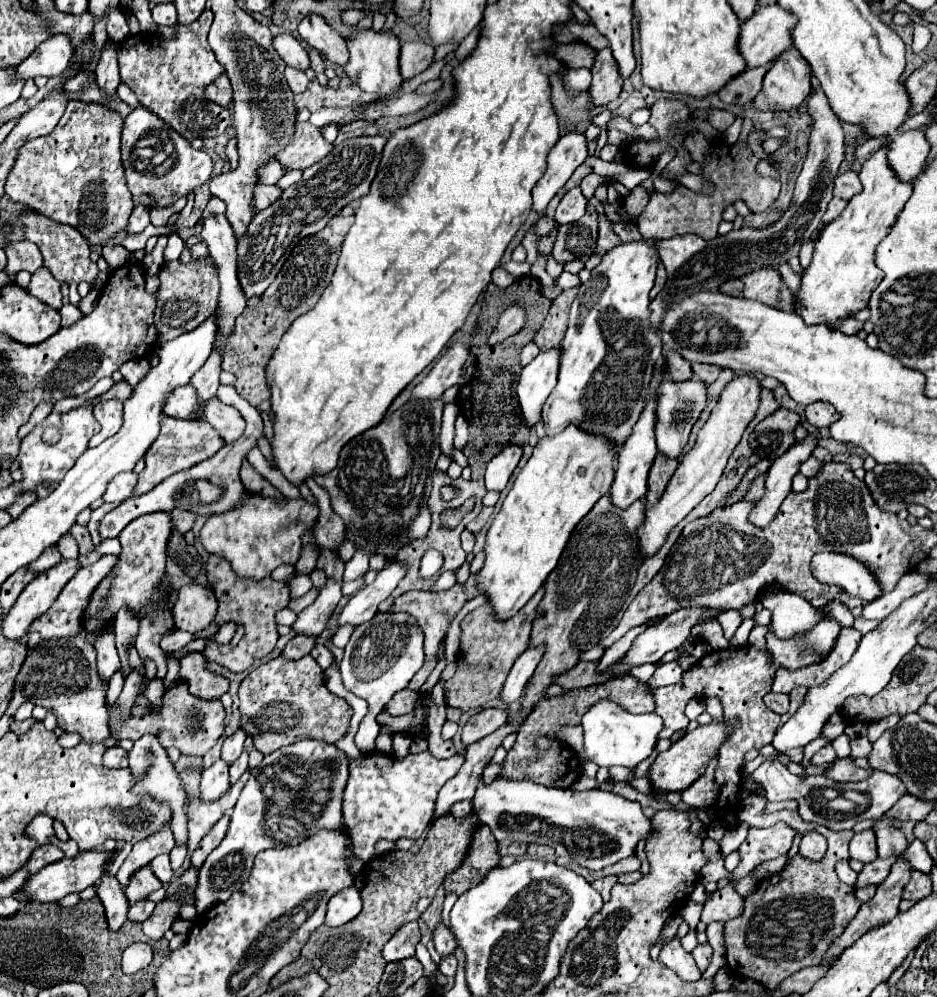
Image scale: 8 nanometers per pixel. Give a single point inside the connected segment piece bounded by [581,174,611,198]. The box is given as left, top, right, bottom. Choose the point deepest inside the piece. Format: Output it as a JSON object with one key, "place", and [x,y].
{"place":[590,182]}

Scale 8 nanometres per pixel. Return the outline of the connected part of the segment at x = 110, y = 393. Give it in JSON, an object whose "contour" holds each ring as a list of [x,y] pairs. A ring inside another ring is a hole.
{"contour":[[[119,380],[119,382],[115,382],[115,384],[101,396],[101,400],[111,400],[111,398],[115,398],[115,400],[125,402],[125,400],[131,396],[131,392],[133,392],[133,386],[131,386],[127,380]]]}

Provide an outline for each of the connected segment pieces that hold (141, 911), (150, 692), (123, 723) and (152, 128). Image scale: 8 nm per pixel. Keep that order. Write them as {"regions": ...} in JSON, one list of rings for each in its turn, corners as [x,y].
{"regions":[[[[139,900],[139,902],[135,902],[135,904],[131,906],[131,910],[129,910],[129,920],[133,920],[133,922],[143,922],[143,920],[147,920],[147,918],[151,916],[153,908],[155,908],[155,904],[153,904],[151,900]]],[[[153,678],[153,680],[147,680],[147,682],[145,682],[143,696],[145,696],[149,702],[155,702],[155,708],[161,704],[163,692],[165,692],[165,688],[163,688],[163,680],[161,680],[161,678]]],[[[179,682],[175,684],[175,688],[169,688],[163,696],[163,704],[157,710],[149,710],[143,716],[133,716],[129,714],[129,718],[121,716],[121,708],[119,706],[111,706],[113,712],[113,720],[111,720],[111,738],[119,744],[125,738],[137,740],[143,734],[153,734],[159,738],[159,742],[165,748],[177,748],[181,754],[187,756],[203,756],[205,752],[209,752],[215,742],[219,740],[219,736],[223,734],[225,728],[225,710],[221,700],[203,700],[199,696],[193,696],[189,692],[189,684],[187,682]]],[[[137,106],[125,118],[121,134],[121,154],[133,202],[149,208],[173,206],[181,196],[209,182],[213,174],[213,160],[207,152],[195,150],[183,136],[179,136],[173,128],[167,128],[167,124],[159,120],[159,116],[153,116],[153,112],[143,106]]]]}

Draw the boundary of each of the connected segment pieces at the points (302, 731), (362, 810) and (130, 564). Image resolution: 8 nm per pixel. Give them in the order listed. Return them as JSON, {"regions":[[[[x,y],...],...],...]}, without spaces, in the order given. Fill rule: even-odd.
{"regions":[[[[303,656],[301,660],[285,660],[285,658],[273,658],[253,672],[245,676],[245,680],[239,686],[239,708],[241,708],[241,728],[247,736],[253,738],[255,748],[259,748],[263,754],[271,754],[283,746],[289,746],[293,742],[299,742],[303,738],[317,738],[327,742],[341,740],[347,730],[353,716],[353,710],[345,698],[339,698],[329,692],[325,686],[323,672],[313,656]]],[[[425,750],[409,754],[405,760],[373,752],[351,762],[349,782],[343,796],[343,820],[353,840],[353,852],[363,862],[369,862],[375,856],[375,842],[381,838],[391,842],[397,838],[417,840],[433,818],[433,806],[441,786],[459,772],[463,760],[465,756],[461,754],[439,760]]],[[[153,512],[141,516],[127,524],[127,528],[119,534],[119,542],[123,552],[119,556],[119,564],[111,570],[111,574],[97,586],[95,594],[91,596],[87,614],[85,614],[85,630],[87,634],[95,634],[101,624],[113,614],[119,612],[121,606],[129,606],[137,618],[141,618],[141,610],[147,602],[155,600],[163,590],[171,590],[165,582],[165,556],[167,556],[167,540],[171,536],[173,520],[169,512]]]]}

